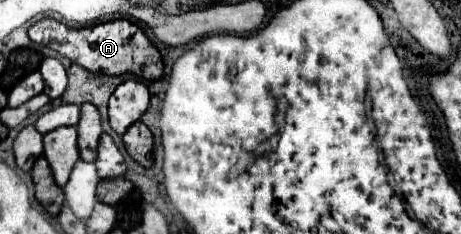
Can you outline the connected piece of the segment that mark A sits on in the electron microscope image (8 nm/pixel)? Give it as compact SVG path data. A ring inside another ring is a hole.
M44 18L36 22L30 30L30 40L56 50L58 54L70 58L74 64L86 68L88 72L96 74L136 74L146 78L148 82L160 80L164 74L164 62L160 58L160 52L150 44L150 40L144 36L142 30L136 30L136 24L130 20L112 20L96 26L86 28L68 28L62 22L56 22L52 18Z

